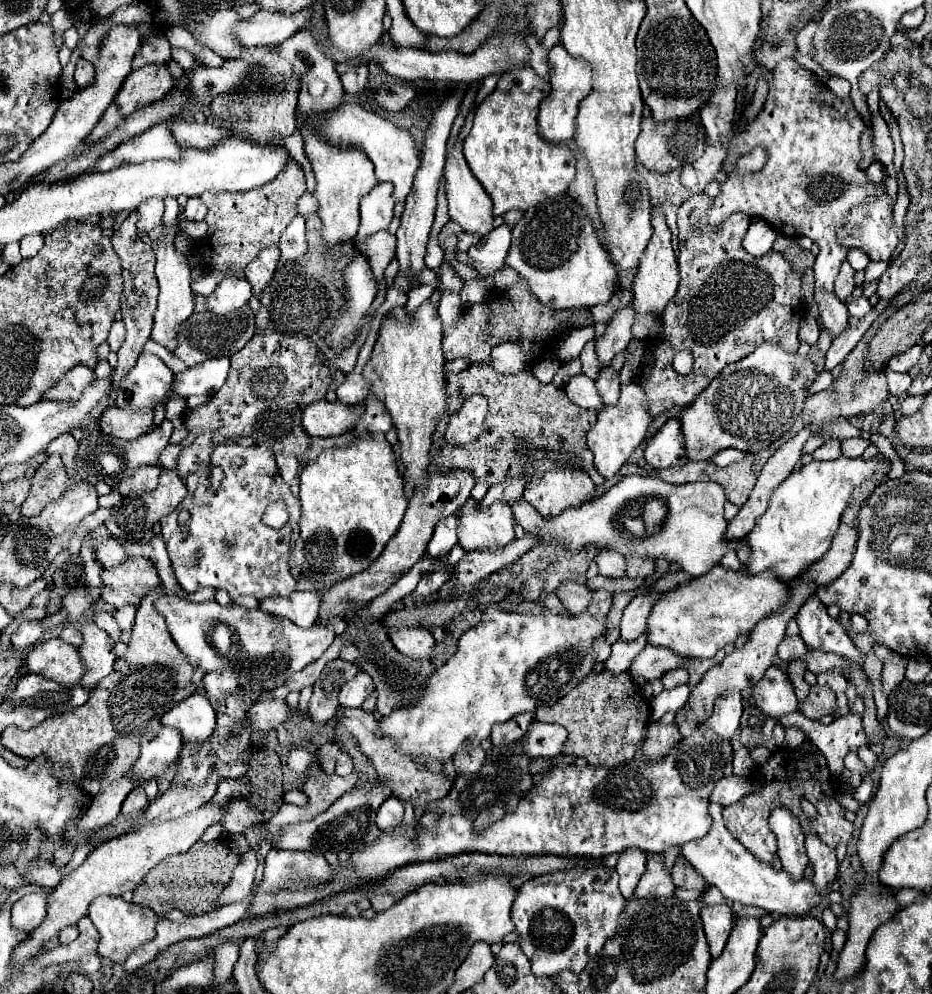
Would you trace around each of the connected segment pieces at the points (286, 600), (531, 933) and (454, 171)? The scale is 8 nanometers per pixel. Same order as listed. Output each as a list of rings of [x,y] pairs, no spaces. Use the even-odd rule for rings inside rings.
[[[294,591],[288,597],[272,597],[260,601],[260,609],[276,617],[286,617],[298,627],[312,627],[318,621],[320,595],[312,591]]]
[[[572,867],[566,871],[540,875],[526,881],[520,887],[518,897],[514,901],[512,921],[516,925],[518,943],[532,963],[532,973],[548,977],[566,969],[572,973],[580,973],[586,967],[588,959],[594,957],[604,947],[604,943],[614,935],[622,907],[624,897],[620,895],[618,889],[618,873],[608,867]]]
[[[458,141],[448,151],[444,175],[446,175],[446,195],[448,195],[448,215],[450,215],[450,219],[454,223],[458,223],[462,227],[462,231],[478,235],[480,239],[486,239],[486,235],[490,235],[490,231],[494,229],[492,199],[486,195],[486,191],[478,183],[478,179],[474,179],[470,167],[468,167],[464,155],[462,155],[462,145]]]

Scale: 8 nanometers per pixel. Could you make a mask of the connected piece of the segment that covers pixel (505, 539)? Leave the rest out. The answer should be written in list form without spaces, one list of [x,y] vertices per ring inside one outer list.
[[[474,503],[472,509],[460,511],[458,515],[458,543],[464,551],[476,549],[498,549],[514,539],[514,517],[508,503],[492,503],[488,507]]]

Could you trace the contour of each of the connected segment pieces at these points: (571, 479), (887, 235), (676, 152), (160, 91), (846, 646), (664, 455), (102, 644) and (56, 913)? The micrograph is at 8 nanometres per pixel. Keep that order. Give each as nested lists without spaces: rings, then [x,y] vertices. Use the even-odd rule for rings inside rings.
[[[556,469],[534,477],[524,489],[524,499],[542,515],[556,517],[568,507],[582,505],[594,493],[594,483],[582,469]]]
[[[880,181],[874,201],[858,205],[850,211],[850,215],[846,217],[846,223],[838,229],[838,243],[842,243],[848,249],[858,247],[858,249],[866,251],[872,261],[888,261],[900,243],[900,235],[896,231],[896,223],[892,219],[892,207],[894,207],[894,201],[886,191],[884,181]]]
[[[692,115],[686,119],[672,119],[666,123],[658,123],[652,117],[648,117],[648,119],[642,119],[640,127],[642,127],[642,131],[636,139],[636,157],[650,171],[656,171],[656,173],[674,171],[686,163],[696,161],[704,151],[706,133],[704,133],[704,127],[702,127],[698,115]]]
[[[148,65],[142,69],[132,71],[118,91],[114,103],[118,105],[118,111],[128,117],[138,107],[150,105],[158,99],[162,99],[166,93],[170,93],[174,81],[164,65]]]
[[[810,597],[804,603],[802,611],[796,615],[796,621],[800,627],[800,637],[810,649],[836,653],[848,657],[860,667],[864,665],[864,655],[854,649],[844,627],[826,613],[826,605],[818,597]]]
[[[668,419],[664,427],[660,427],[644,447],[644,459],[650,463],[654,469],[668,469],[674,465],[684,465],[686,451],[682,445],[682,433],[680,433],[680,421]]]
[[[86,621],[80,627],[84,643],[82,647],[78,647],[80,651],[80,659],[86,665],[86,675],[82,677],[82,687],[96,687],[96,683],[106,677],[112,671],[114,665],[114,641],[112,637],[102,631],[96,623]]]
[[[204,805],[196,811],[190,811],[178,819],[170,821],[154,821],[146,823],[144,827],[120,835],[116,839],[110,839],[102,845],[98,845],[88,859],[74,871],[70,871],[64,881],[50,893],[48,901],[48,915],[42,921],[42,927],[38,927],[34,933],[30,933],[30,939],[24,941],[14,951],[14,959],[22,961],[34,953],[38,953],[44,945],[48,945],[64,927],[76,925],[78,919],[82,919],[88,913],[88,905],[98,895],[122,895],[126,891],[134,891],[136,885],[142,881],[142,877],[156,867],[162,859],[178,853],[186,853],[196,841],[202,839],[208,827],[222,823],[222,817],[226,815],[226,805]]]

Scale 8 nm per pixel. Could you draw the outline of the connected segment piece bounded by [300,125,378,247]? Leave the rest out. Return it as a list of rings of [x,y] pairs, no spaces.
[[[300,127],[300,135],[304,139],[304,151],[306,157],[312,163],[312,171],[316,177],[316,199],[320,203],[318,217],[322,219],[322,241],[326,247],[334,247],[338,243],[350,241],[356,237],[358,225],[360,225],[360,199],[378,185],[378,179],[374,175],[374,165],[362,151],[346,151],[332,147],[330,143],[322,141],[322,137],[316,137],[310,127]]]

